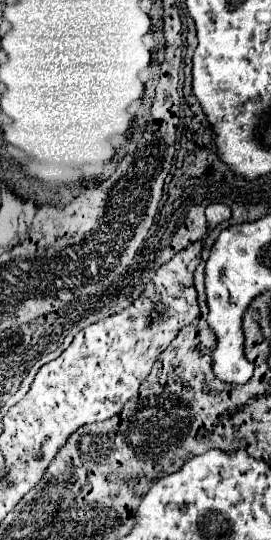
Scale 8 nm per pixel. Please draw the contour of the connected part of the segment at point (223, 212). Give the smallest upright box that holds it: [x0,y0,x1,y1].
[206,204,230,228]

